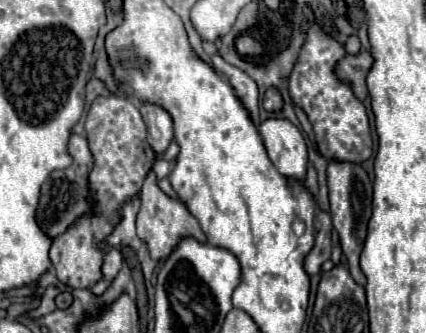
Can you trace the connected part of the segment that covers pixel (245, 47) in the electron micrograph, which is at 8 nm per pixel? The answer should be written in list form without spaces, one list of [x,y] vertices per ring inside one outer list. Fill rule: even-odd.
[[[241,35],[237,37],[237,51],[243,55],[243,57],[259,57],[263,53],[261,45],[251,37],[251,35]]]

